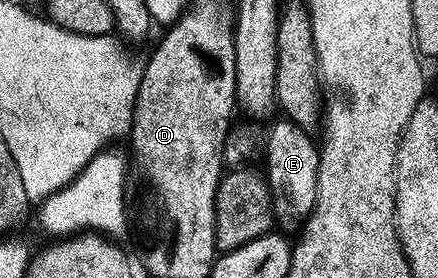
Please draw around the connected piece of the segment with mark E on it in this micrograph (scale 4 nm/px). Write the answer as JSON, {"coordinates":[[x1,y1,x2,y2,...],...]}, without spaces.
{"coordinates":[[287,118,274,123,266,134,266,176,270,185,271,208,280,225,299,223,313,211,319,156,307,131]]}

